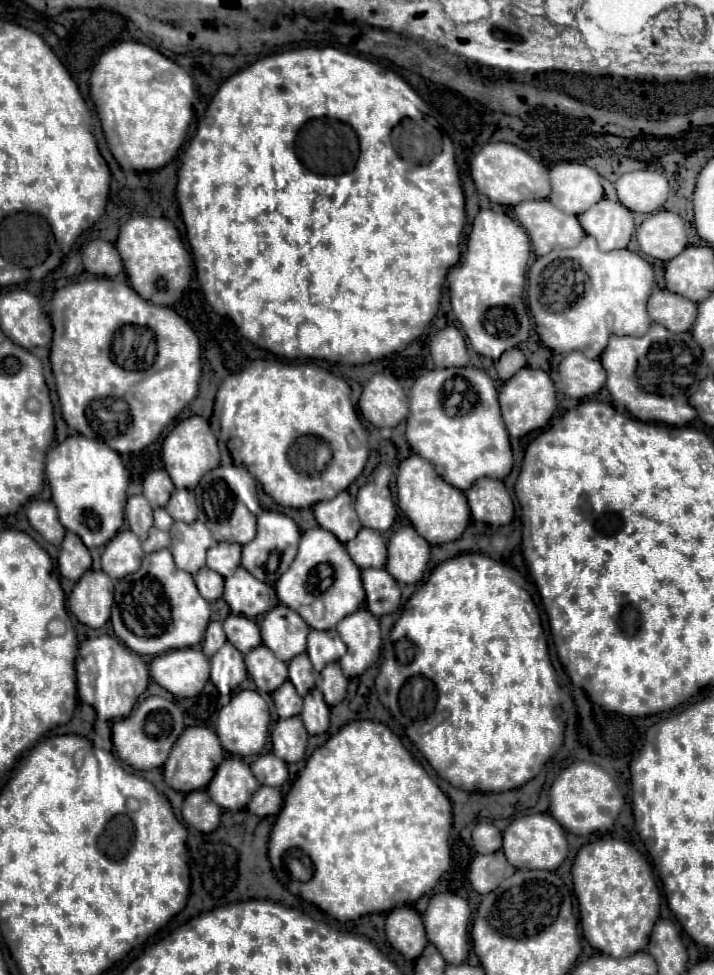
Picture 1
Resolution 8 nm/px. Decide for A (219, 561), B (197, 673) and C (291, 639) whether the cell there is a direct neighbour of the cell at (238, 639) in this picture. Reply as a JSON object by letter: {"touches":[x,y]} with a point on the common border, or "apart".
{"A":"apart","B":"apart","C":{"touches":[259,632]}}

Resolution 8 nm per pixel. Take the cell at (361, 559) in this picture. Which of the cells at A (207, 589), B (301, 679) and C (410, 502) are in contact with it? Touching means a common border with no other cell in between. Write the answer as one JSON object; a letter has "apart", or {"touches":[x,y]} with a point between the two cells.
{"A":"apart","B":"apart","C":"apart"}

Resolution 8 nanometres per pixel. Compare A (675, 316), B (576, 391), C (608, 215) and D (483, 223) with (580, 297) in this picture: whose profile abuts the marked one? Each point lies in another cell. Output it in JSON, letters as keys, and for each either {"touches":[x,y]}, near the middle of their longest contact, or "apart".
{"A":{"touches":[646,304]},"B":{"touches":[581,352]},"C":{"touches":[604,250]},"D":{"touches":[526,277]}}

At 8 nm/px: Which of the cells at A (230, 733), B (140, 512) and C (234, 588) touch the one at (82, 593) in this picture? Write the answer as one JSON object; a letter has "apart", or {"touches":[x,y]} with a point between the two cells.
{"A":"apart","B":"apart","C":"apart"}

